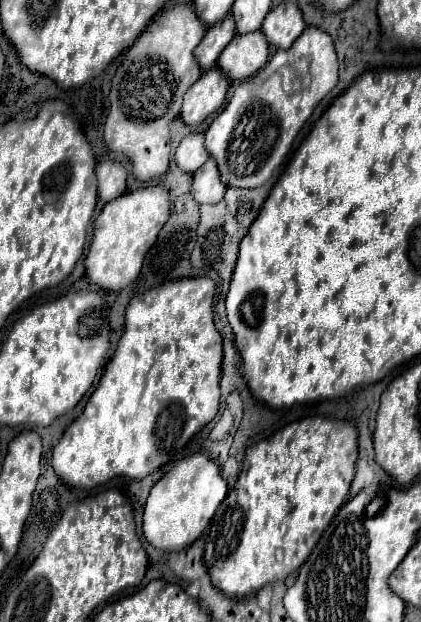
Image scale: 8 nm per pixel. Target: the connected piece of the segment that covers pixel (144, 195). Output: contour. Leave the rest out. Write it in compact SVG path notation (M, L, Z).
M147 186L103 206L101 214L93 220L93 238L85 258L85 272L91 284L117 292L133 284L141 272L147 250L155 244L159 230L169 218L169 192L163 186Z

